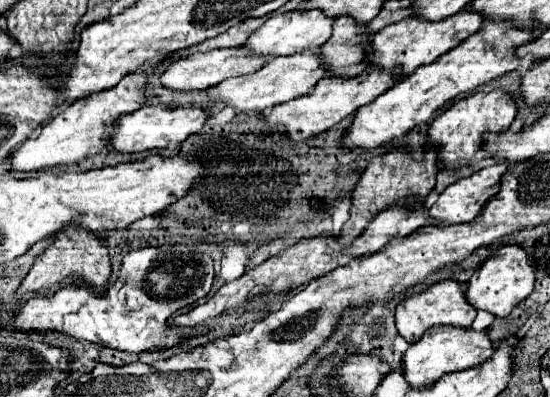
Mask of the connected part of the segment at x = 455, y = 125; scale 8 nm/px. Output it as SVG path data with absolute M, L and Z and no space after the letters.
M502 89L494 91L476 91L474 95L468 95L464 99L458 99L452 103L440 117L434 119L434 123L428 129L428 147L438 147L438 159L446 165L446 169L458 169L468 165L476 153L482 147L482 137L486 131L500 133L508 129L518 113L518 107L510 93Z

